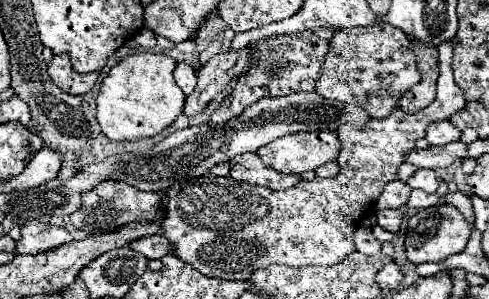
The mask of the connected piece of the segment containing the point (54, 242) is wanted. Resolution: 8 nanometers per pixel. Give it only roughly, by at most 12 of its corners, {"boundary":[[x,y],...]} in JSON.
{"boundary":[[25,222],[17,254],[37,254],[71,242],[63,226]]}

